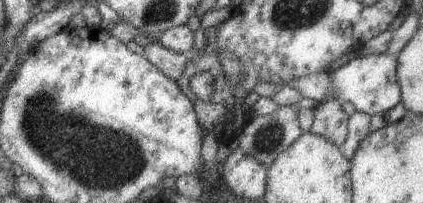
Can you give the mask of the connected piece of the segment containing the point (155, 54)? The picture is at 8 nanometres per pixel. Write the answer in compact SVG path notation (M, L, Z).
M157 42L144 46L141 55L172 81L178 80L184 67L189 63L183 54L175 53Z

